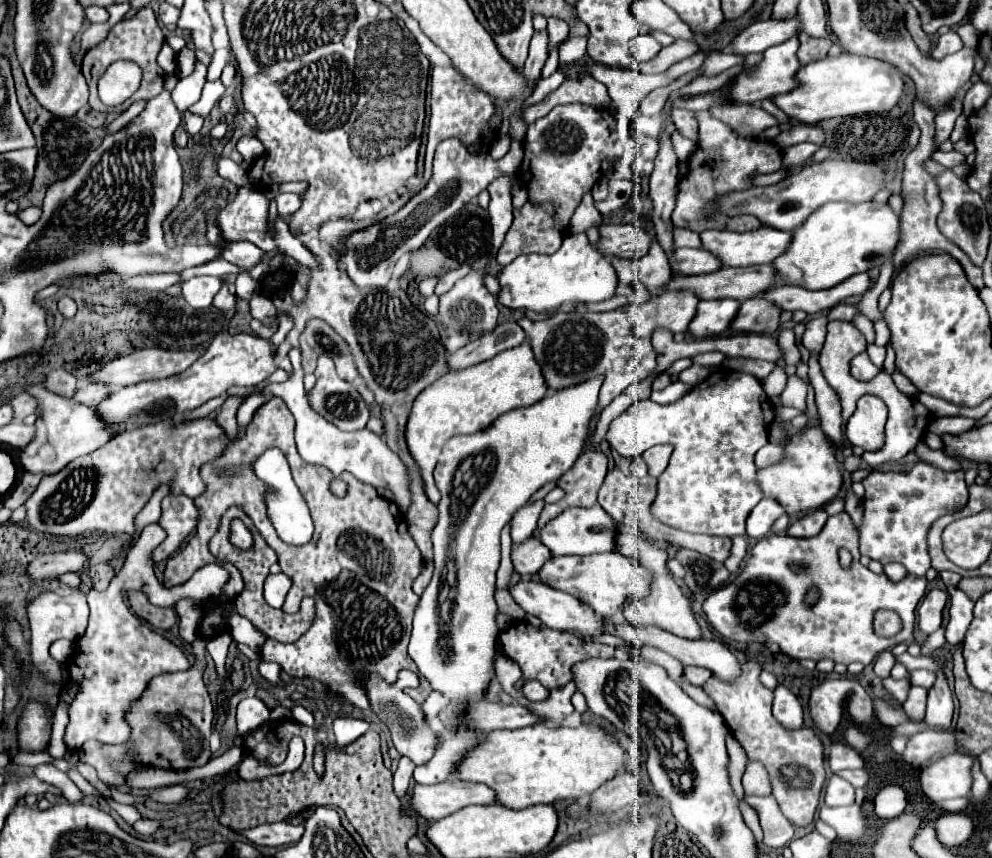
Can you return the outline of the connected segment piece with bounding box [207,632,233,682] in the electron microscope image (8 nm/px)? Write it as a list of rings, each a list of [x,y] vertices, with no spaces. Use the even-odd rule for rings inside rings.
[[[219,632],[207,638],[207,652],[211,654],[211,658],[215,660],[215,670],[217,670],[217,678],[219,680],[227,680],[227,670],[225,670],[225,656],[227,656],[227,648],[231,646],[233,638],[229,632]]]

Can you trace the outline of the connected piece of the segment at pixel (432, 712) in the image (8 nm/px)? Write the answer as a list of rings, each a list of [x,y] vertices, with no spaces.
[[[431,692],[429,698],[423,702],[425,720],[427,720],[427,722],[433,722],[435,716],[437,716],[437,712],[439,712],[441,708],[445,708],[447,702],[449,702],[449,700],[447,700],[445,696],[441,696],[441,692]]]

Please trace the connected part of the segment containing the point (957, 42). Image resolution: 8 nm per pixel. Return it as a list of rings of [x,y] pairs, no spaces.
[[[953,30],[941,35],[936,44],[931,50],[930,57],[937,60],[959,51],[963,46],[959,35]]]

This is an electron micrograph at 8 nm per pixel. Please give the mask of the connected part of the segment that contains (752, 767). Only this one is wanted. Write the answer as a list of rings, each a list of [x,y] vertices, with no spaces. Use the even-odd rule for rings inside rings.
[[[749,762],[745,776],[743,776],[743,790],[745,796],[751,794],[769,794],[769,776],[765,772],[765,768],[761,768],[759,762]]]

